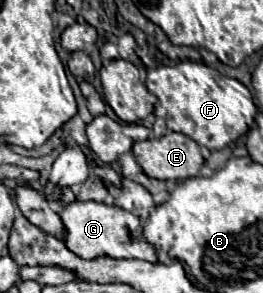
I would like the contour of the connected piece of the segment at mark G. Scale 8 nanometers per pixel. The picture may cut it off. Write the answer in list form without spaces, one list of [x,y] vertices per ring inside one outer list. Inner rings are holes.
[[[71,202],[63,206],[59,218],[65,228],[65,246],[79,254],[81,258],[97,258],[97,256],[111,256],[111,258],[137,258],[157,262],[155,248],[147,242],[139,242],[131,238],[133,234],[141,232],[141,222],[133,212],[127,212],[119,206],[107,206],[103,202]]]

